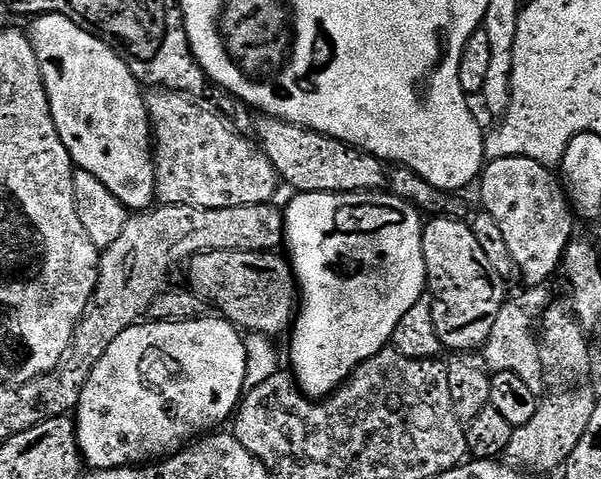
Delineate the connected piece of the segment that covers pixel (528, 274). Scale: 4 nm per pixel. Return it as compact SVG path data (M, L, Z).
M529 157L492 159L484 166L478 180L482 210L488 211L501 225L505 245L518 274L531 287L539 287L560 270L563 254L576 234L577 216L563 191L560 176L554 170Z

